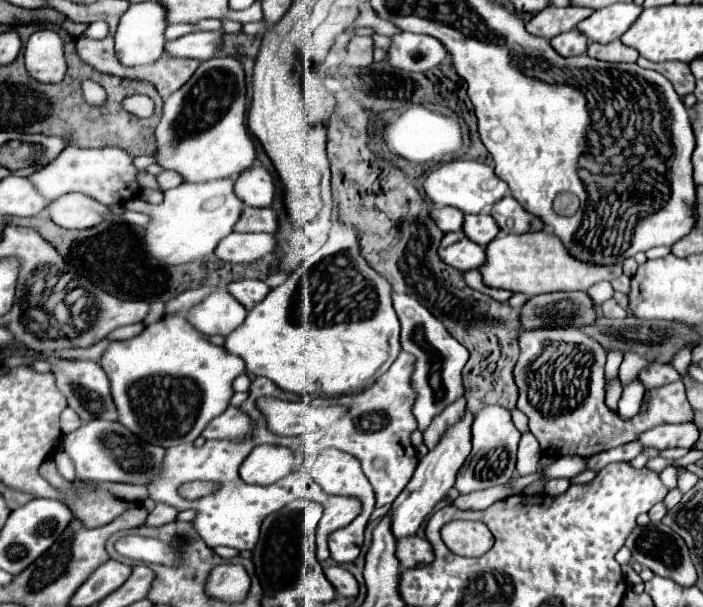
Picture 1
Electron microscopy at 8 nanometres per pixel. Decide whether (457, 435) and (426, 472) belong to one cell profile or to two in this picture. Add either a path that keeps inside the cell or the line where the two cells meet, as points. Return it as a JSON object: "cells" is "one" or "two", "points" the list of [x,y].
{"cells":"one","points":[[436,455]]}

